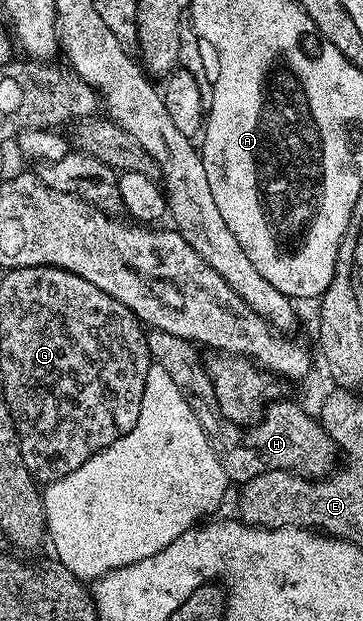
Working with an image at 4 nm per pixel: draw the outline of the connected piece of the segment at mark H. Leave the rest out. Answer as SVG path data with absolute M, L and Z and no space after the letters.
M153 330L148 335L149 357L163 372L175 380L182 394L187 398L190 409L197 416L197 424L205 429L205 435L213 443L221 457L223 472L230 483L244 484L257 474L268 470L287 470L301 474L304 478L321 480L338 465L339 451L316 417L313 418L301 406L286 400L274 400L265 408L264 415L256 426L239 428L234 422L221 417L216 405L215 388L209 375L205 372L205 364L198 347L185 338L171 336L162 330Z

